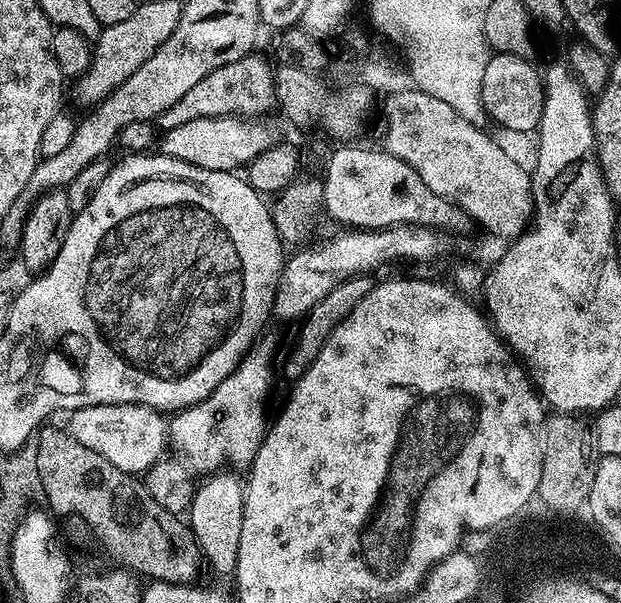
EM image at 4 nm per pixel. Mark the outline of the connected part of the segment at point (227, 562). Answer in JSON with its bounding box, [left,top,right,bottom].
[186,470,245,573]

